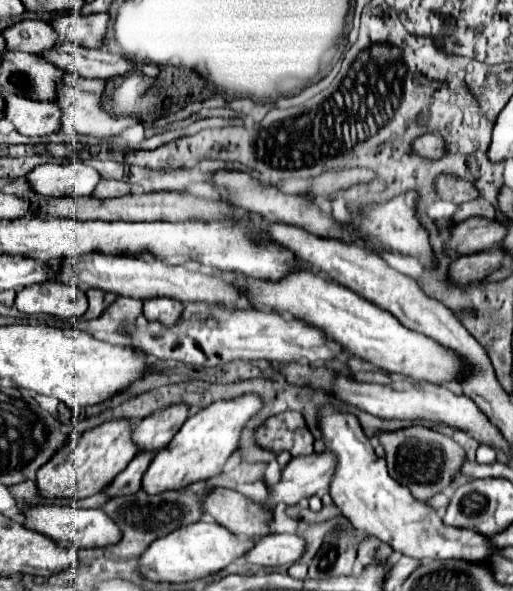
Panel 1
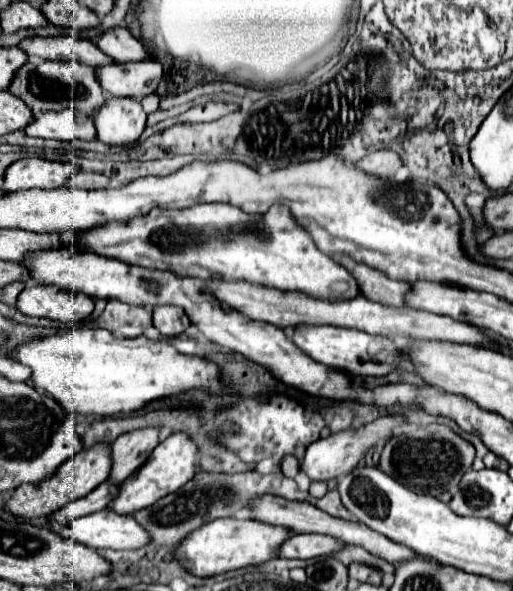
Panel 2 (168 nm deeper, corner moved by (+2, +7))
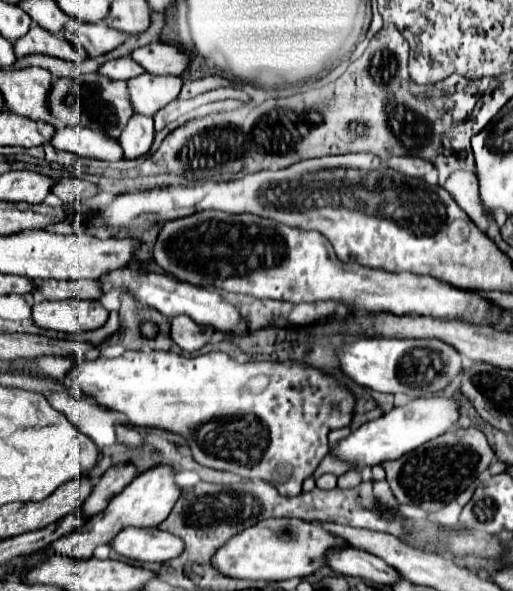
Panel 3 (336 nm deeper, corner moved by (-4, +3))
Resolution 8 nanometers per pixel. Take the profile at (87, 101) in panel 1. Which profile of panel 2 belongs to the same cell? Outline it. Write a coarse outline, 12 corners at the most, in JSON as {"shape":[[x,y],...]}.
{"shape":[[110,97],[98,107],[96,137],[136,143],[146,113],[136,99]]}

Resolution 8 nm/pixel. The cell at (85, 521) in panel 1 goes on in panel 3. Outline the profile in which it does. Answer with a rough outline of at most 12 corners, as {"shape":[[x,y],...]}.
{"shape":[[130,527],[112,549],[128,559],[164,563],[184,541],[158,527]]}

